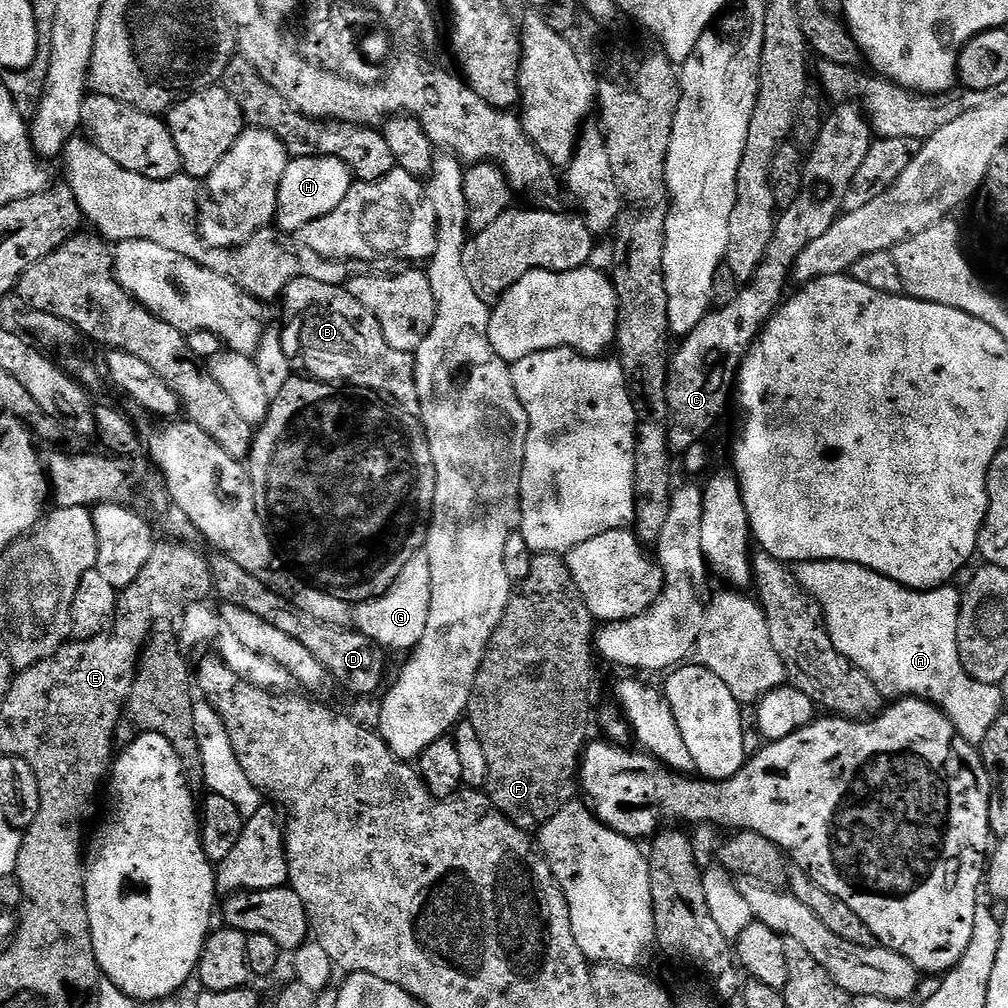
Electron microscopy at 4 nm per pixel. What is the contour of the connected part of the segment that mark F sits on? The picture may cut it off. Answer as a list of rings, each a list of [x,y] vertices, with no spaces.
[[[555,552],[533,555],[530,562],[530,574],[526,574],[526,578],[513,587],[504,616],[498,622],[486,654],[482,658],[482,666],[476,675],[474,690],[466,713],[467,723],[474,726],[478,739],[482,741],[482,751],[486,754],[486,770],[488,771],[486,795],[492,801],[492,805],[502,815],[510,817],[519,828],[525,830],[543,828],[546,822],[550,822],[550,818],[554,818],[554,814],[558,814],[558,810],[562,810],[562,806],[573,803],[575,796],[572,795],[578,792],[578,761],[590,740],[588,719],[592,716],[592,656],[594,660],[594,621],[586,602],[582,602],[570,578],[567,559]]]

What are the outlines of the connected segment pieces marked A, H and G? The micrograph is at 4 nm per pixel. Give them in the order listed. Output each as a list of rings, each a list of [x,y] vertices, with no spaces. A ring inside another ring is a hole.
[[[807,560],[804,564],[795,565],[794,575],[801,586],[808,591],[808,595],[820,605],[820,609],[824,611],[824,620],[828,624],[828,633],[834,642],[834,646],[844,657],[849,660],[854,668],[859,672],[864,672],[870,678],[870,682],[874,682],[874,686],[878,686],[880,693],[886,698],[915,698],[917,700],[925,700],[930,702],[934,707],[941,710],[950,718],[950,722],[954,722],[954,730],[958,730],[958,734],[962,738],[966,738],[966,742],[979,746],[986,738],[986,733],[990,730],[990,725],[1005,711],[1003,704],[1003,696],[999,687],[994,684],[983,684],[974,678],[970,678],[970,674],[966,674],[966,670],[962,666],[962,658],[958,654],[958,614],[960,613],[960,597],[959,591],[955,592],[955,587],[945,586],[942,588],[931,588],[928,592],[917,592],[914,588],[907,588],[898,582],[894,582],[890,578],[886,578],[882,574],[878,574],[869,568],[863,568],[857,564],[850,562],[842,562],[841,560]]]
[[[298,156],[289,159],[286,174],[278,186],[275,227],[289,234],[299,233],[310,222],[330,214],[354,183],[348,164],[333,156]]]
[[[421,550],[406,562],[402,574],[389,592],[355,605],[354,626],[385,650],[407,653],[426,634],[426,618],[430,618],[430,562],[427,551]]]

